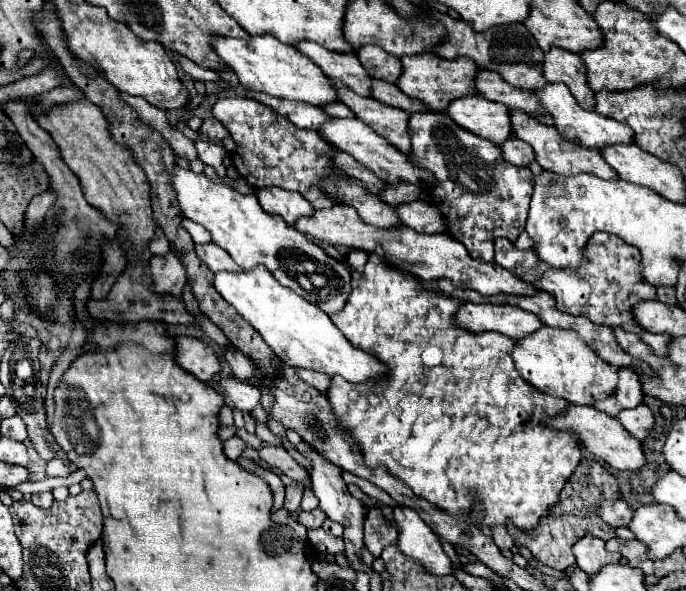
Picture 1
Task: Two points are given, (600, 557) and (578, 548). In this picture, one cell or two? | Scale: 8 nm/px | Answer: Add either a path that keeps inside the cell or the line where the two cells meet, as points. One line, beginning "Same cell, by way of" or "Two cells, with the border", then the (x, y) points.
Same cell, by way of (589, 550)

